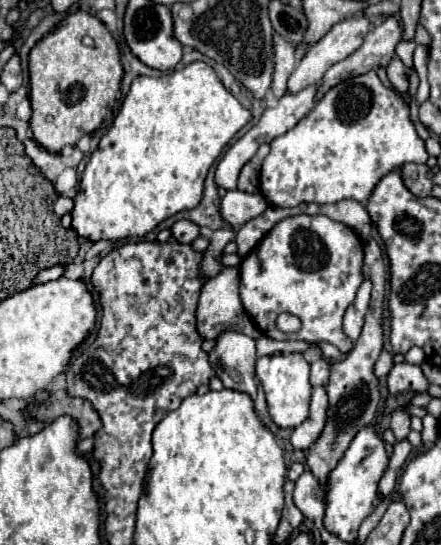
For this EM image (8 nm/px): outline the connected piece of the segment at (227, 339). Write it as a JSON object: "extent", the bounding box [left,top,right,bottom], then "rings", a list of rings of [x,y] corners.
{"extent":[210,332,276,430],"rings":[[[224,332],[218,336],[216,340],[216,346],[214,350],[210,352],[210,364],[212,368],[216,370],[216,376],[222,380],[224,388],[232,388],[232,390],[240,390],[244,394],[248,394],[254,402],[254,408],[256,408],[256,414],[258,418],[264,422],[266,428],[270,430],[276,430],[274,422],[270,420],[268,416],[268,410],[266,410],[266,400],[264,400],[264,392],[262,392],[262,386],[254,374],[254,364],[256,364],[256,342],[246,336],[246,334],[240,334],[240,332]]]}

